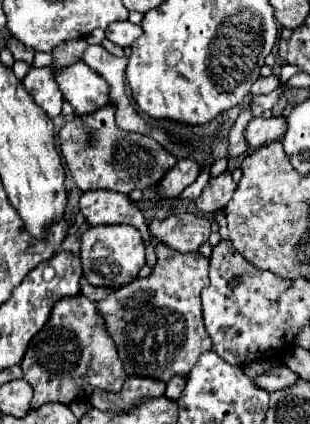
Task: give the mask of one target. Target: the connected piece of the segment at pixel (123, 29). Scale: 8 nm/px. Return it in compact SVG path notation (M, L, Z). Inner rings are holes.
M121 21L121 23L111 23L107 29L105 29L105 35L111 43L119 45L119 47L127 47L131 45L139 35L141 35L141 27L139 25L133 25L131 21Z

